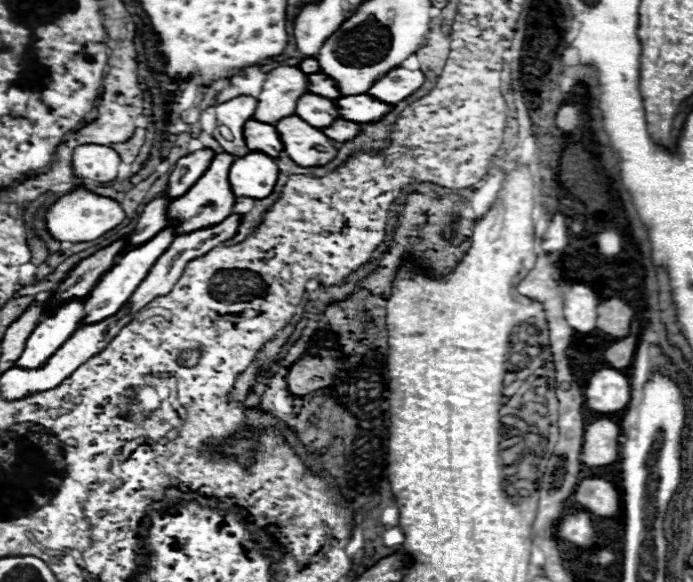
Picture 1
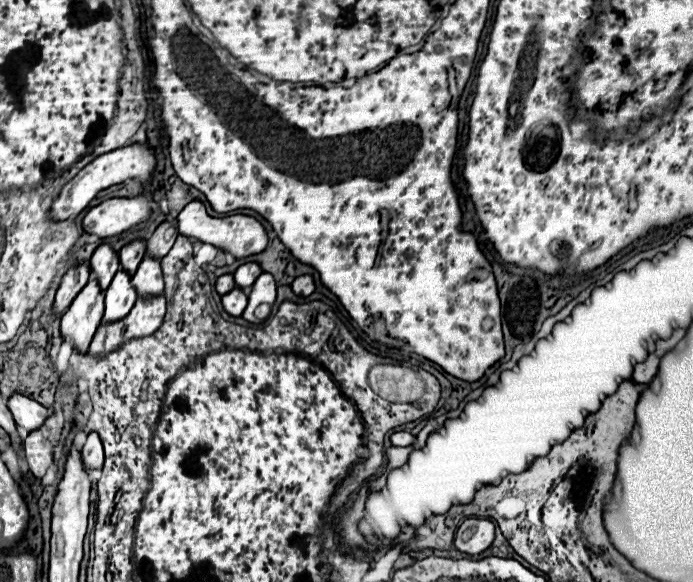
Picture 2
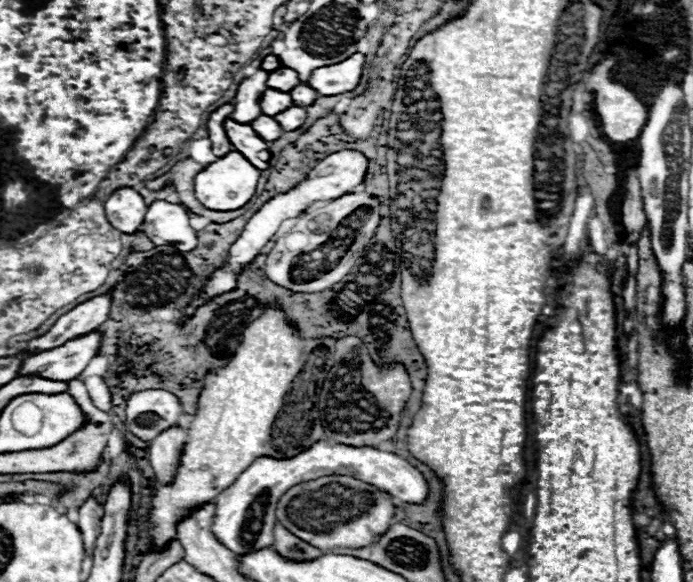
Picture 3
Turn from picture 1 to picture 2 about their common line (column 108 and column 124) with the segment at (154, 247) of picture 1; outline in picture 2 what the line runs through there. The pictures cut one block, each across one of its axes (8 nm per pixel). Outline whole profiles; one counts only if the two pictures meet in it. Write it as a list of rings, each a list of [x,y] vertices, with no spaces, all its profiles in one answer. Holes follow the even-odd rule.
[[[120,270],[112,278],[112,284],[106,288],[106,310],[102,324],[112,320],[122,320],[136,302],[136,288],[130,280],[130,274]]]

